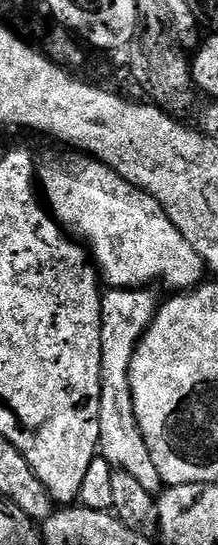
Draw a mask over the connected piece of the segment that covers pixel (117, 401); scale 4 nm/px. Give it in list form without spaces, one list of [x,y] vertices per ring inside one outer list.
[[[149,288],[136,290],[106,289],[101,295],[101,391],[99,392],[99,454],[113,468],[125,470],[127,476],[135,476],[139,484],[156,495],[163,483],[159,476],[159,468],[155,468],[155,460],[151,460],[151,452],[147,452],[147,444],[137,423],[133,411],[133,389],[129,373],[131,372],[131,356],[135,356],[135,348],[141,343],[141,337],[153,322],[157,314],[159,298]]]

